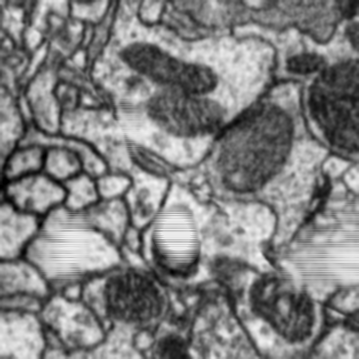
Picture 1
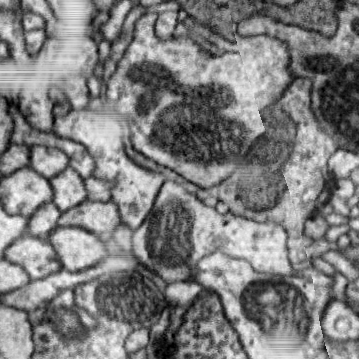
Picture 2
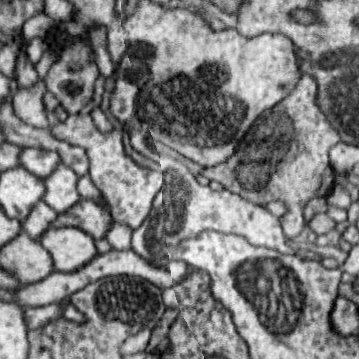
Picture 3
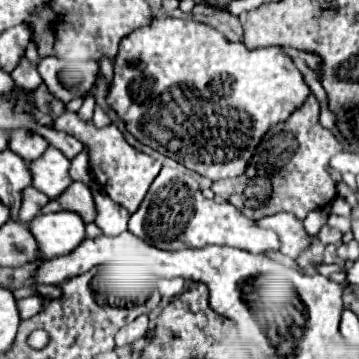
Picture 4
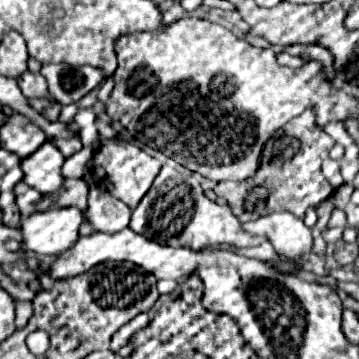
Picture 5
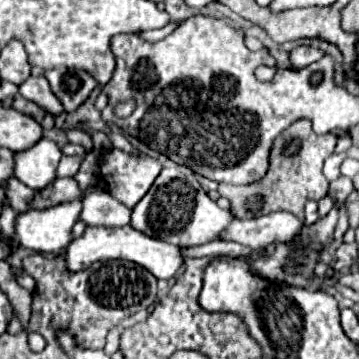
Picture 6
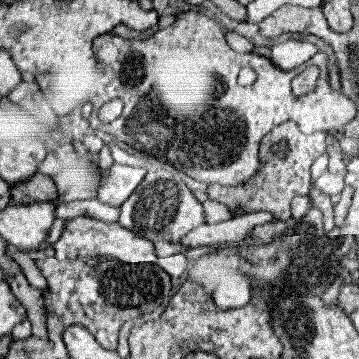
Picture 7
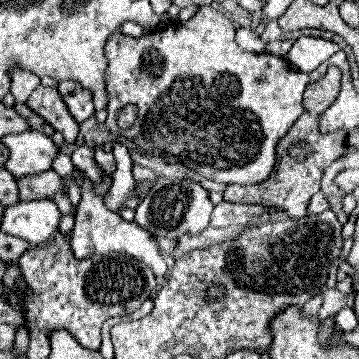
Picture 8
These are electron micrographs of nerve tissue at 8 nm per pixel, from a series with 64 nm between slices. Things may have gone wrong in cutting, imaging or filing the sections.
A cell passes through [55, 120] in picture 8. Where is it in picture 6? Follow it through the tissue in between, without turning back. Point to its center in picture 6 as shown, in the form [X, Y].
[36, 89]

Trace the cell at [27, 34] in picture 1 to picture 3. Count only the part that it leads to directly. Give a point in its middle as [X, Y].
[36, 46]

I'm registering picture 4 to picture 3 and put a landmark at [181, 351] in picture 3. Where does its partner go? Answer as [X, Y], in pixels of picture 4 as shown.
[178, 338]

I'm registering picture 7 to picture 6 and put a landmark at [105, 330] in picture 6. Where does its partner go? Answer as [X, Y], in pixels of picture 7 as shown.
[120, 330]

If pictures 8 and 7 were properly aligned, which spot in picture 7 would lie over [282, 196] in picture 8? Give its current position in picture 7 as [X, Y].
[267, 196]

